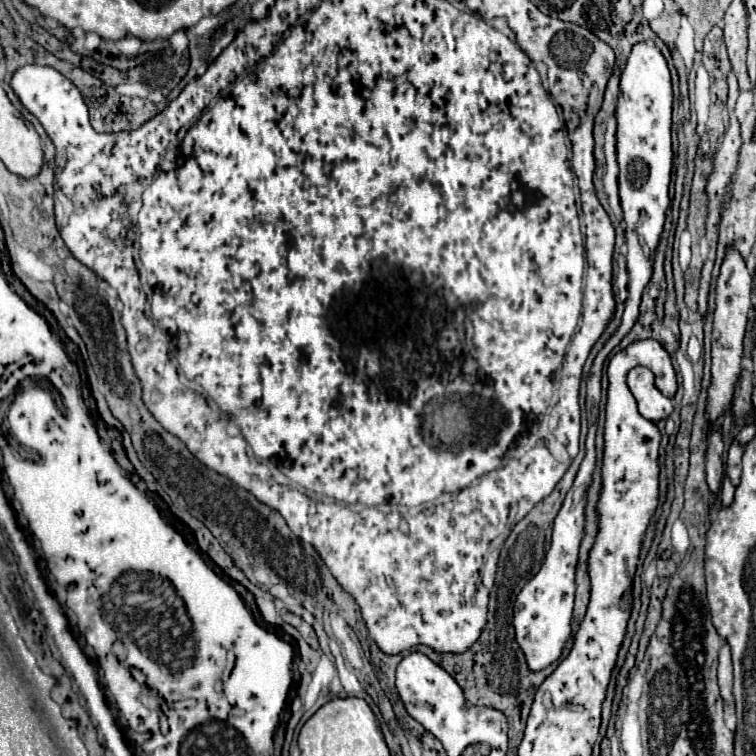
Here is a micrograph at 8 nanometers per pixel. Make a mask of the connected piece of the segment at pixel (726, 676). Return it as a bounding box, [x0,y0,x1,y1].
[717,645,733,705]

